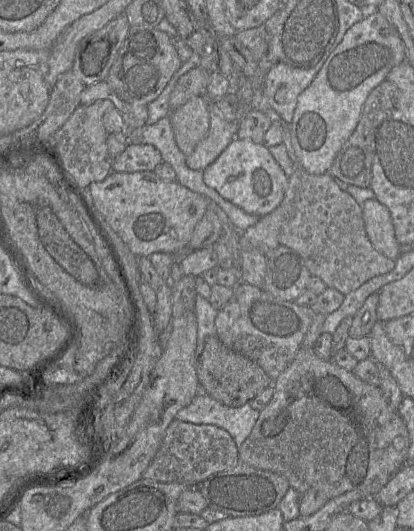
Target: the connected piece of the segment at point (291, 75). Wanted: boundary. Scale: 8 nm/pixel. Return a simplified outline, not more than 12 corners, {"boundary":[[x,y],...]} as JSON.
{"boundary":[[279,62],[267,73],[264,95],[287,124],[298,95],[321,67]]}

